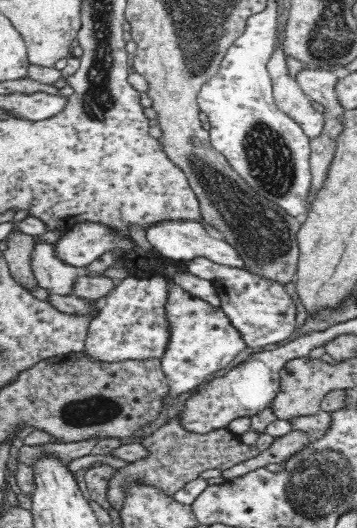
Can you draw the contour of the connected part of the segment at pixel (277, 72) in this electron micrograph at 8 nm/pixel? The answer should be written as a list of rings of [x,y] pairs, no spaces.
[[[279,23],[275,38],[275,50],[266,61],[272,81],[273,99],[282,113],[286,113],[310,138],[314,138],[324,126],[324,115],[314,109],[311,98],[302,91],[288,71],[284,51],[285,28],[280,28]]]

